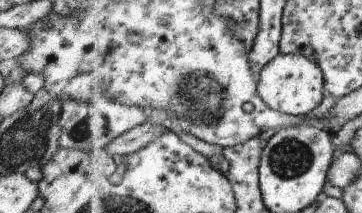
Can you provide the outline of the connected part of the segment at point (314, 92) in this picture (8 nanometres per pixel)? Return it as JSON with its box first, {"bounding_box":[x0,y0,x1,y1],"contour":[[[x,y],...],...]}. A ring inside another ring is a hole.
{"bounding_box":[258,54,324,116],"contour":[[[279,54],[262,70],[258,80],[258,92],[271,109],[292,116],[306,116],[317,109],[323,101],[324,71],[308,56],[301,54]]]}

